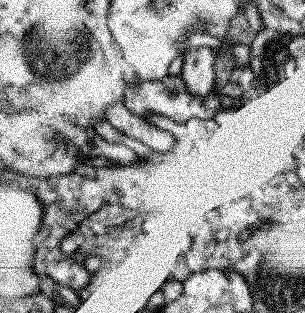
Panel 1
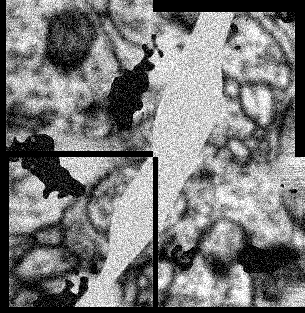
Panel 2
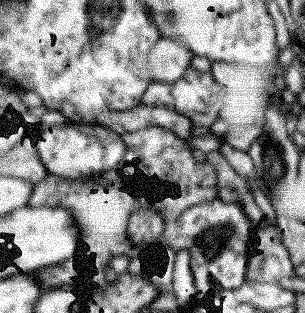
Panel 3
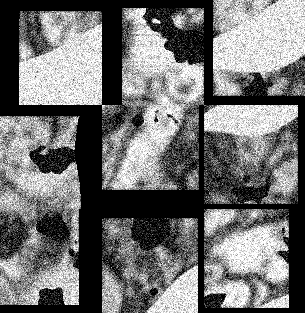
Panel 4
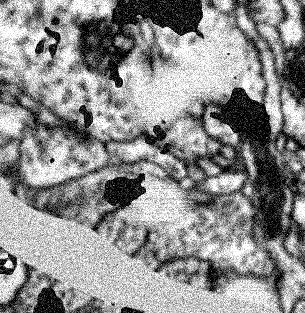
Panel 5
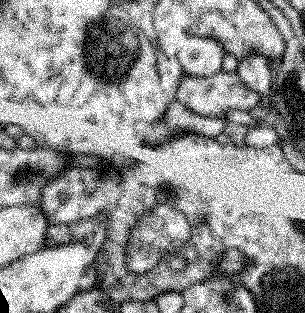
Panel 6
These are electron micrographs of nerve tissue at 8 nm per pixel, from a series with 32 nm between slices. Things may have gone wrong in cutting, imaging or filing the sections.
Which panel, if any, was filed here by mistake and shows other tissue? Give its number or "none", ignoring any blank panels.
4

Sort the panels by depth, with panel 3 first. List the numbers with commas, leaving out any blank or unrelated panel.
3, 5, 2, 6, 1

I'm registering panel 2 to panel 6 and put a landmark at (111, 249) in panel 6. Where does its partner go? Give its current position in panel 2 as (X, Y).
(77, 208)

